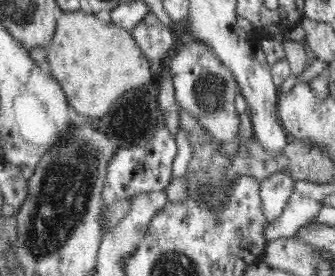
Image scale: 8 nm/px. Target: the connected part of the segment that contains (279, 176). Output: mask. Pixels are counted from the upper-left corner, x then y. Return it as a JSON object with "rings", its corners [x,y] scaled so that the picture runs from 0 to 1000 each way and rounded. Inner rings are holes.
{"rings":[[[845,609],[776,656],[779,750],[800,804],[824,801],[842,779],[881,663],[869,627]]]}

